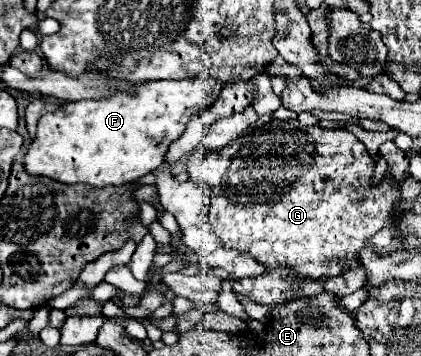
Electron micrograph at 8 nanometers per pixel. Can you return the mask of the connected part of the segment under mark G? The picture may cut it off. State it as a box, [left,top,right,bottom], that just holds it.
[188,119,400,279]

